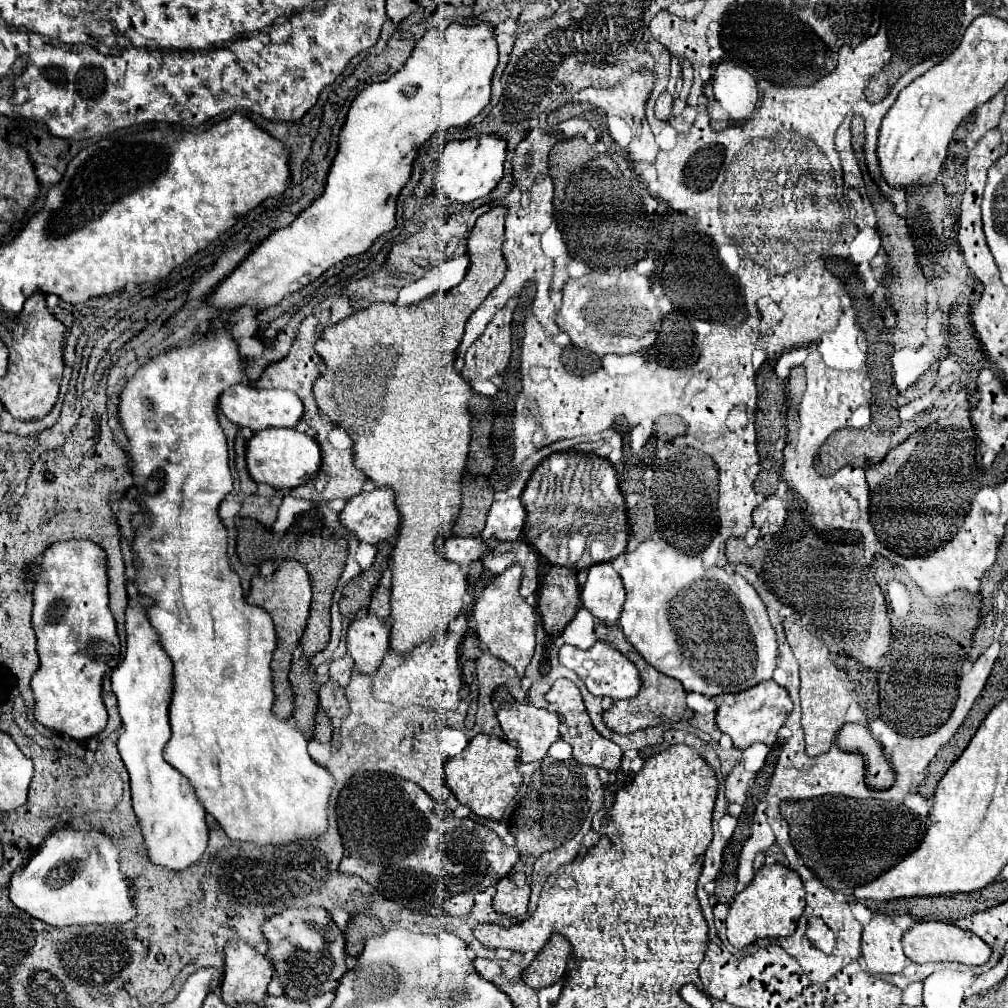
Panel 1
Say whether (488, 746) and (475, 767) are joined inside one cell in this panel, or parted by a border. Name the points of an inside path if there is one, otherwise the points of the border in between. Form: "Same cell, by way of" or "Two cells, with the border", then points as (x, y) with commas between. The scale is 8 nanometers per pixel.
Same cell, by way of (487, 758)

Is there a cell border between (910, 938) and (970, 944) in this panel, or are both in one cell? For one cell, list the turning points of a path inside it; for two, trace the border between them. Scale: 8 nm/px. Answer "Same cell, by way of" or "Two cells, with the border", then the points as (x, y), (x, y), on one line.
Same cell, by way of (940, 947)

